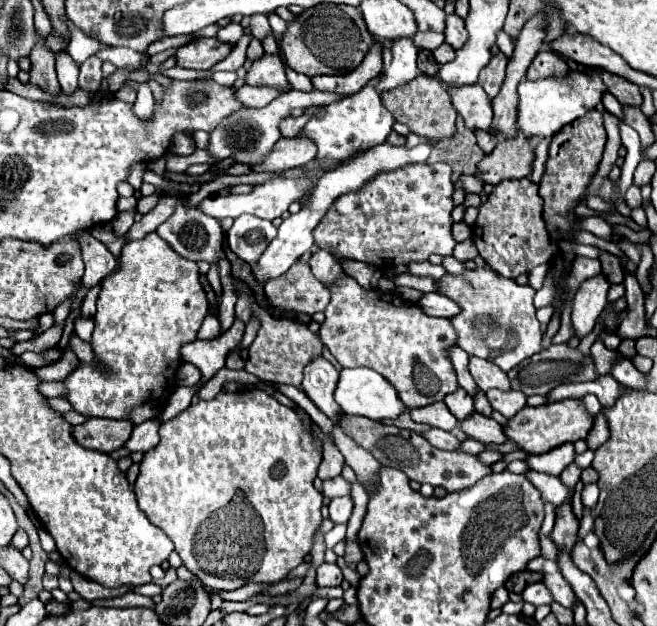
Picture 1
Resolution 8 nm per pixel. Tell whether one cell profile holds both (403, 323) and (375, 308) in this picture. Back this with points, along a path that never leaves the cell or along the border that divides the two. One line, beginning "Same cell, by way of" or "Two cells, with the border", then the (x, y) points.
Same cell, by way of (393, 317)

